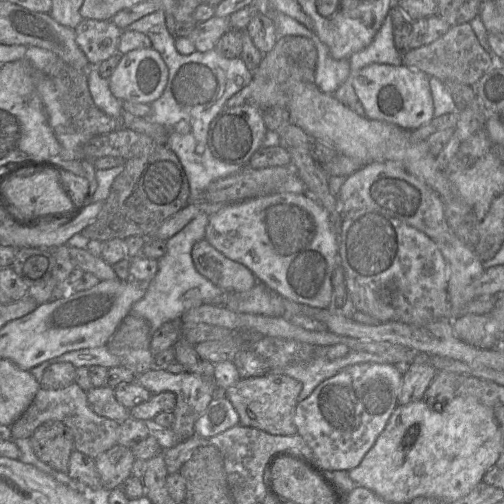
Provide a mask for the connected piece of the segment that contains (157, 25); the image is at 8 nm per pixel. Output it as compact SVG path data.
M158 10L130 24L123 31L136 31L146 35L164 60L168 68L168 81L160 98L150 104L151 113L142 117L148 122L158 123L168 130L167 146L182 164L190 187L189 204L204 200L207 186L219 179L239 172L244 165L228 164L213 156L207 143L209 126L224 108L226 101L247 86L252 78L244 61L228 59L214 49L207 52L195 51L181 55L175 48L175 38L168 32L165 14Z

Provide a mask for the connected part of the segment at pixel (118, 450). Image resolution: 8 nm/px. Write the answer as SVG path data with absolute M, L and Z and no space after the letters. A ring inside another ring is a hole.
M119 444L95 459L103 493L120 487L124 480L132 476L132 467L135 460L132 449Z

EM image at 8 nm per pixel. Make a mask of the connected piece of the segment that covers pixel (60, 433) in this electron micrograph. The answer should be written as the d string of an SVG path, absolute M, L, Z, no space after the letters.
M48 420L38 426L30 438L35 455L58 472L68 472L74 449L74 435L58 420Z

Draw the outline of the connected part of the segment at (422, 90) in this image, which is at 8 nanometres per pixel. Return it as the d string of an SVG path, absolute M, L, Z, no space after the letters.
M370 64L354 77L353 87L369 119L393 123L405 130L415 130L434 118L430 76L420 70L403 65Z

